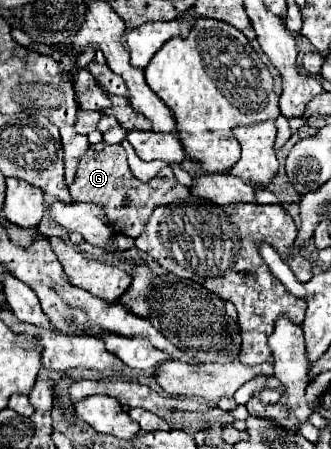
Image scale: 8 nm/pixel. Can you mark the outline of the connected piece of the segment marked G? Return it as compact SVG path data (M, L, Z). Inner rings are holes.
M99 142L95 146L89 146L83 154L75 180L69 186L73 202L93 202L99 204L105 210L105 216L113 230L119 230L119 234L137 238L149 220L151 212L161 204L171 204L175 200L183 200L189 196L189 188L181 186L177 178L173 176L171 168L165 166L149 184L139 182L127 164L127 156L121 144L105 144Z

